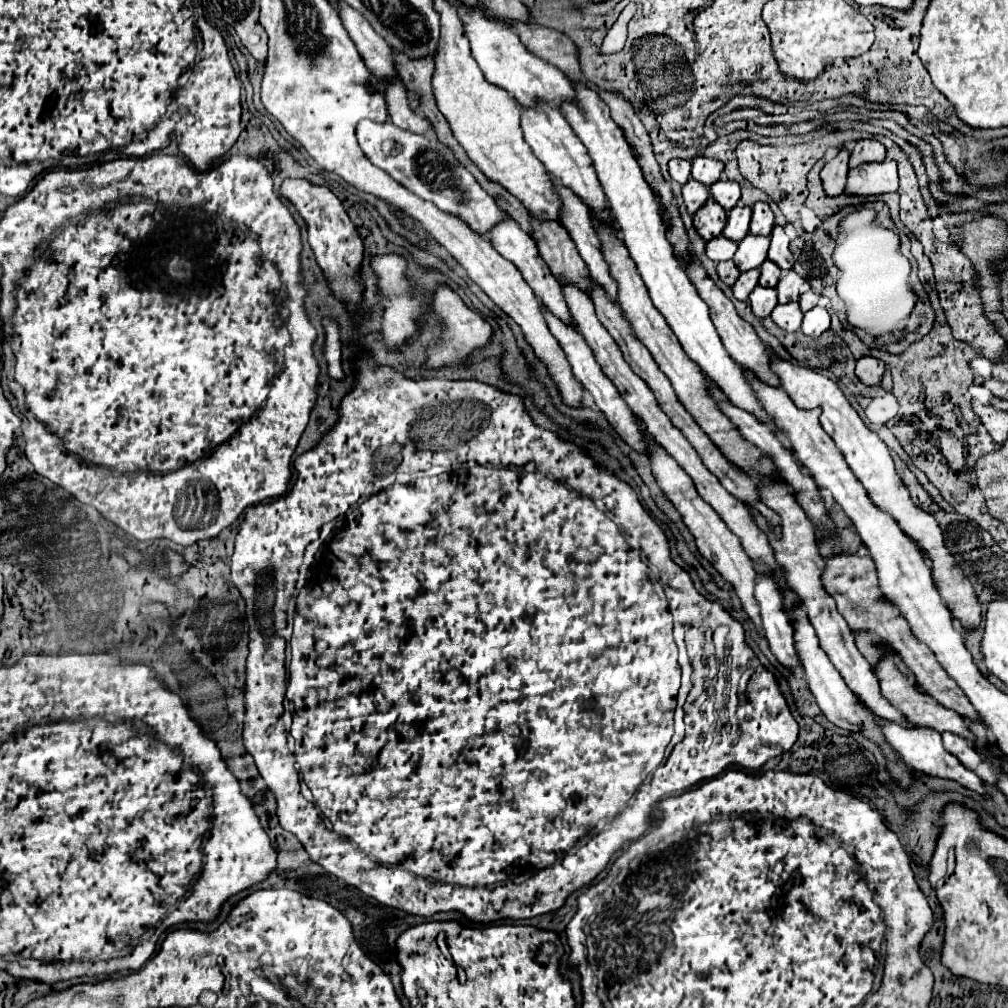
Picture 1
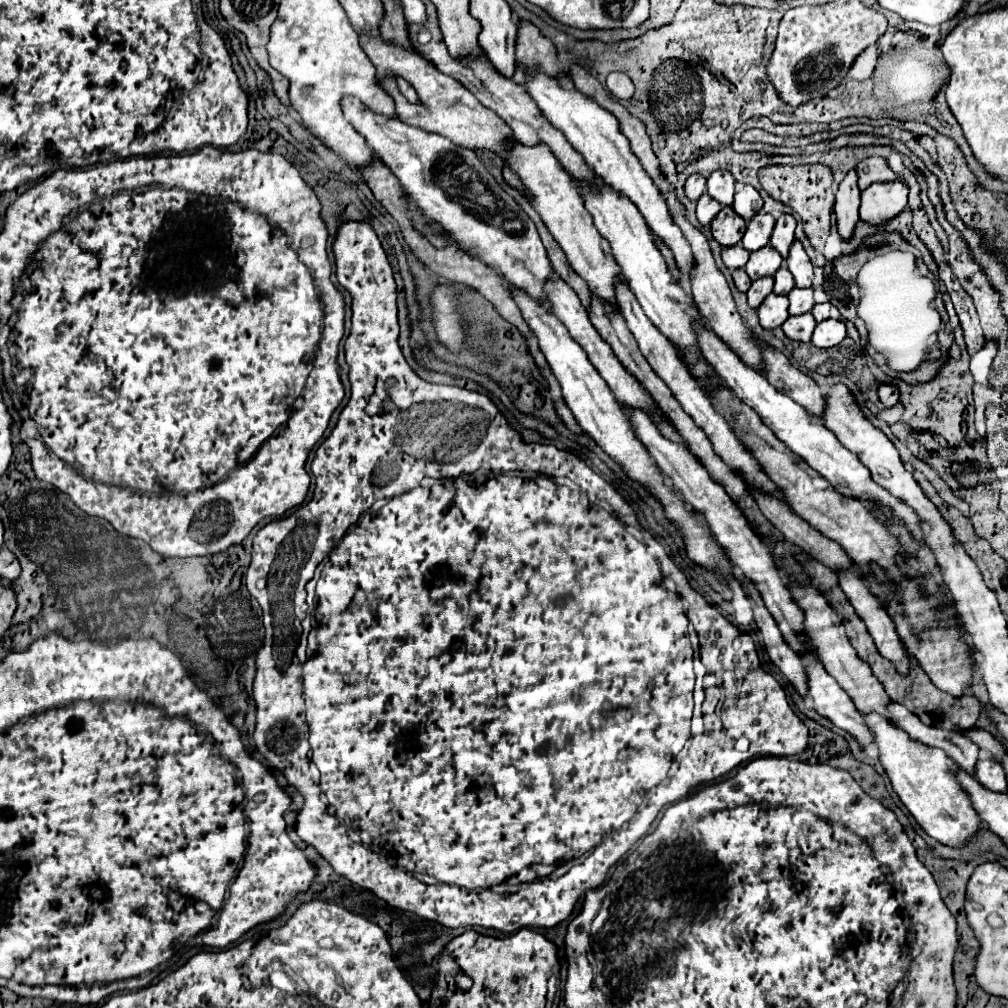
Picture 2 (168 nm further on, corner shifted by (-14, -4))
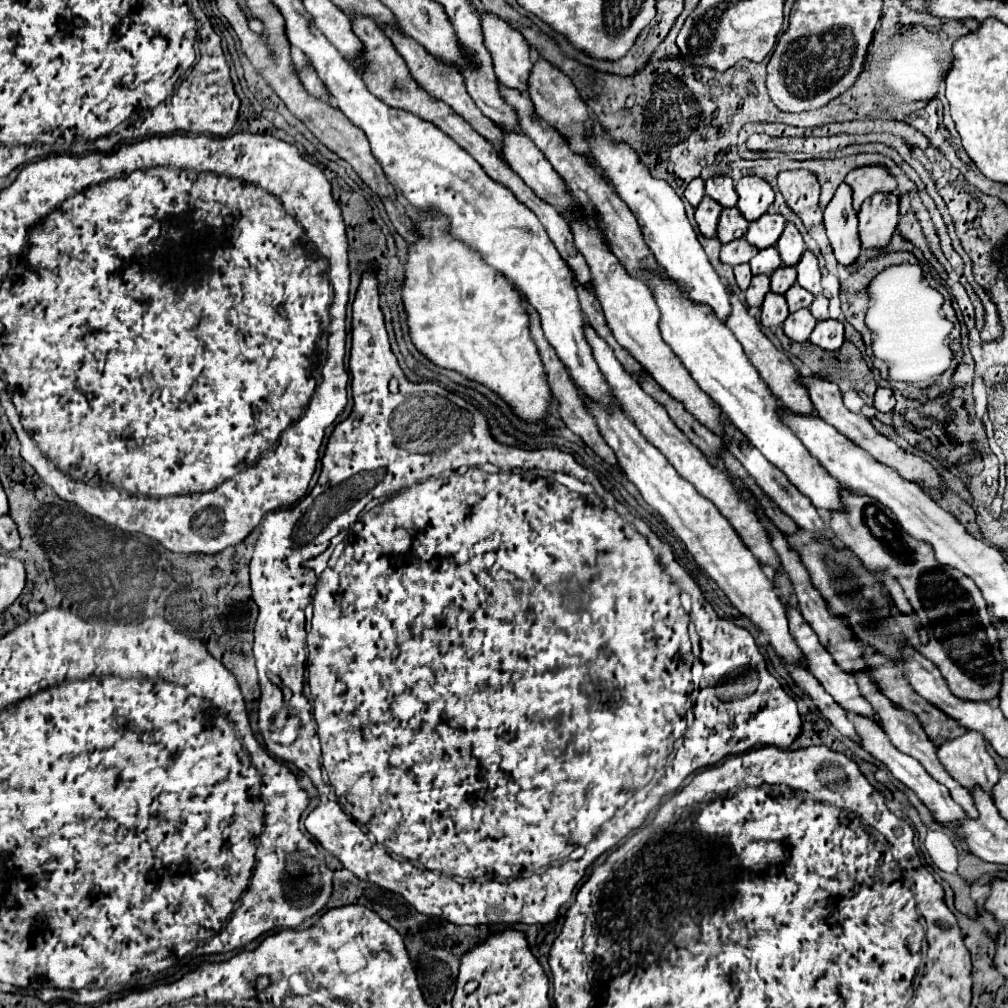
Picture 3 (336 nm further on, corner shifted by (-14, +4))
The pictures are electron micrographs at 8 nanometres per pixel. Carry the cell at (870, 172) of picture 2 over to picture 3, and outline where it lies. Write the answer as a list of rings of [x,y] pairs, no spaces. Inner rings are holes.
[[[864,166],[852,170],[844,178],[844,182],[852,188],[852,206],[856,208],[856,212],[860,212],[862,202],[872,198],[874,194],[892,194],[896,190],[896,180],[884,166]]]

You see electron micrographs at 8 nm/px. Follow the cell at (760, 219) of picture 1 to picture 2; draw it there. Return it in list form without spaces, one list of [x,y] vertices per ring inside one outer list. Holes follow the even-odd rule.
[[[780,214],[776,218],[774,232],[772,232],[772,238],[770,238],[770,246],[776,248],[784,258],[788,254],[792,240],[794,240],[794,228],[796,228],[796,220],[794,220],[792,214]]]

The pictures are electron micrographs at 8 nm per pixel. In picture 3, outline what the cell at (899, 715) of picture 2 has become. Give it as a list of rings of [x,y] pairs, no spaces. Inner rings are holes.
[[[966,732],[952,742],[944,742],[938,746],[938,756],[952,778],[964,788],[972,792],[978,786],[982,792],[992,796],[992,788],[996,786],[996,780],[1000,780],[1000,770],[976,732]]]

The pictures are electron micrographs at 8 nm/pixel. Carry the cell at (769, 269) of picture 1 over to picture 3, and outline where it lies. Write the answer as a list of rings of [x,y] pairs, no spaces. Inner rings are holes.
[[[780,266],[780,268],[770,276],[770,280],[772,280],[772,292],[776,292],[776,294],[786,294],[786,290],[796,284],[796,268]]]

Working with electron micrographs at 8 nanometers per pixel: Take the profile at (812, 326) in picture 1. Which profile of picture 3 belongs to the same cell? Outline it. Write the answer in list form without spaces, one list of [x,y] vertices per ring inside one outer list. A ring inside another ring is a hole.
[[[838,320],[818,322],[810,336],[810,342],[820,346],[822,350],[828,350],[828,352],[838,350],[844,342],[844,326]]]

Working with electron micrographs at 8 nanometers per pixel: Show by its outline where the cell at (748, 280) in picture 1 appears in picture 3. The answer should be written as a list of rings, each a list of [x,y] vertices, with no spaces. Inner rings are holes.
[[[752,276],[752,284],[750,288],[746,290],[746,304],[752,308],[752,306],[760,306],[764,302],[764,296],[768,294],[770,290],[770,276]]]

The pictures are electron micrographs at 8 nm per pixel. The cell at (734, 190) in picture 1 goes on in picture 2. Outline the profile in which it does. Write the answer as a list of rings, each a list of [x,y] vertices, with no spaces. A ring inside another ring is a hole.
[[[744,186],[742,190],[736,192],[732,208],[734,208],[736,214],[740,214],[748,222],[762,208],[762,204],[764,202],[762,202],[760,192],[756,188],[752,188],[752,186]]]

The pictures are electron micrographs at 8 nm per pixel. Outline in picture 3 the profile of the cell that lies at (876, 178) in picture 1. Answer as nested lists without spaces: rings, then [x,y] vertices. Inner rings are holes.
[[[872,196],[872,200],[864,202],[858,218],[858,238],[862,248],[886,248],[896,230],[900,216],[898,198],[896,196]]]

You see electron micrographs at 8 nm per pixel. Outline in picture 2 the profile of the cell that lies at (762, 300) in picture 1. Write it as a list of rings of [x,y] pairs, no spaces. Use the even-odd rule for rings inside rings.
[[[768,294],[766,300],[758,308],[758,316],[760,316],[760,324],[764,328],[772,330],[776,326],[782,326],[784,320],[790,316],[788,314],[788,298],[778,296],[778,294]]]

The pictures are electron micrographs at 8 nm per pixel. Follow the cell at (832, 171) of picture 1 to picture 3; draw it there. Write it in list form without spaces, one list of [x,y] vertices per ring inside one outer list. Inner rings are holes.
[[[840,184],[836,196],[830,200],[824,210],[824,224],[838,264],[854,264],[860,256],[860,240],[856,228],[858,216],[852,208],[852,192],[848,184]]]

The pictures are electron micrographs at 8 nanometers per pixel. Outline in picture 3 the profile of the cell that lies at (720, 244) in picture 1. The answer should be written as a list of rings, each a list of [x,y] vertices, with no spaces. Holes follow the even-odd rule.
[[[740,238],[740,240],[734,240],[734,242],[722,246],[720,262],[730,264],[730,266],[738,266],[738,264],[750,262],[756,254],[758,254],[758,248],[752,246],[746,238]]]

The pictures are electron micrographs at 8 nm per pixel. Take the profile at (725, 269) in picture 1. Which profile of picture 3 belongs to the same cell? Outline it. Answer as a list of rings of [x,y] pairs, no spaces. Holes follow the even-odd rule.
[[[740,264],[740,266],[734,268],[734,274],[736,274],[736,282],[738,282],[740,290],[746,290],[750,286],[750,278],[752,278],[750,266],[748,264]]]

